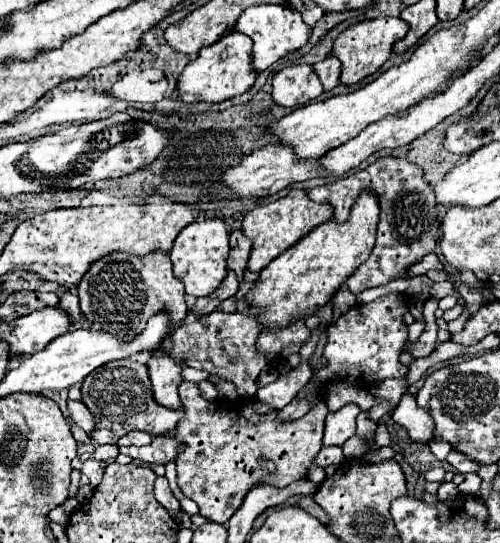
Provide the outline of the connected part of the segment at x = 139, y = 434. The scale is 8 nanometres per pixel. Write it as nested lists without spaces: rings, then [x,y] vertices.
[[[131,431],[131,433],[123,435],[123,437],[117,441],[117,445],[137,445],[137,447],[141,447],[141,445],[151,443],[151,439],[153,439],[153,435],[149,435],[149,433],[143,433],[143,431]]]

